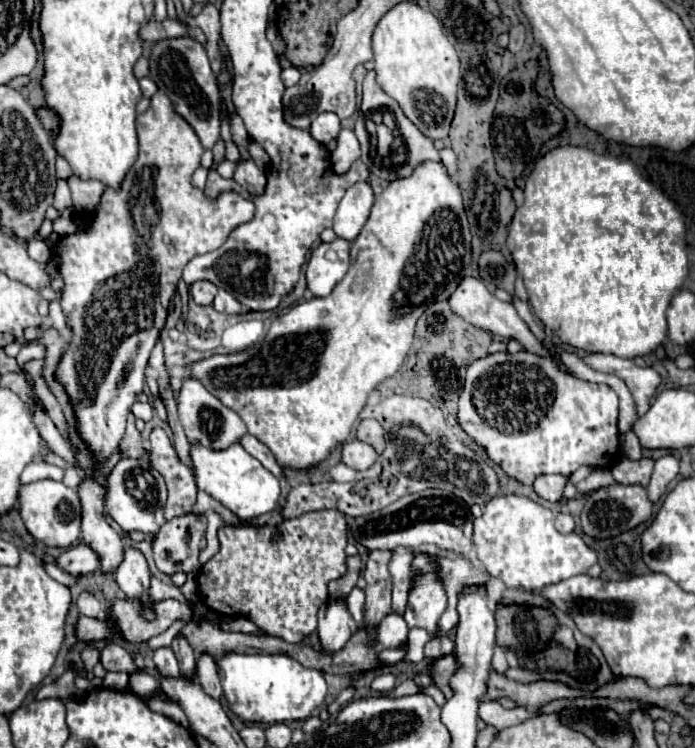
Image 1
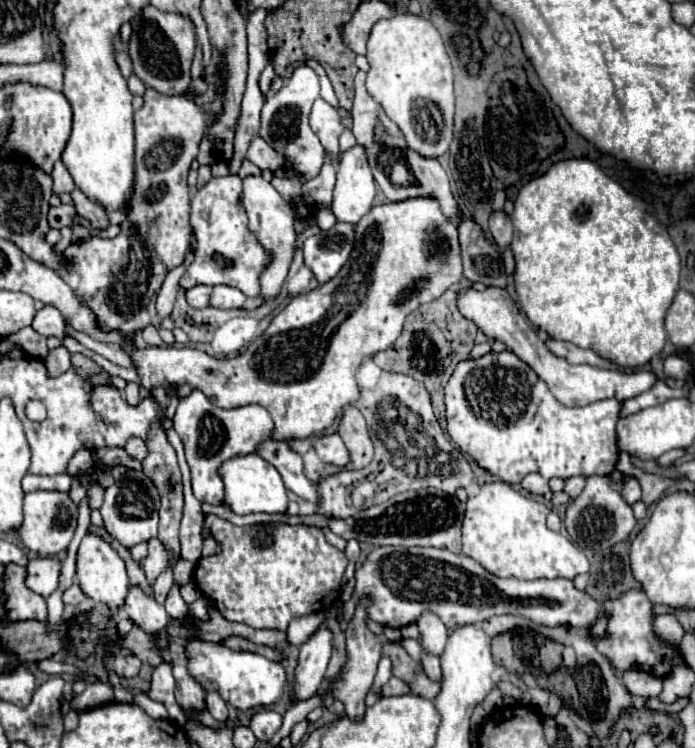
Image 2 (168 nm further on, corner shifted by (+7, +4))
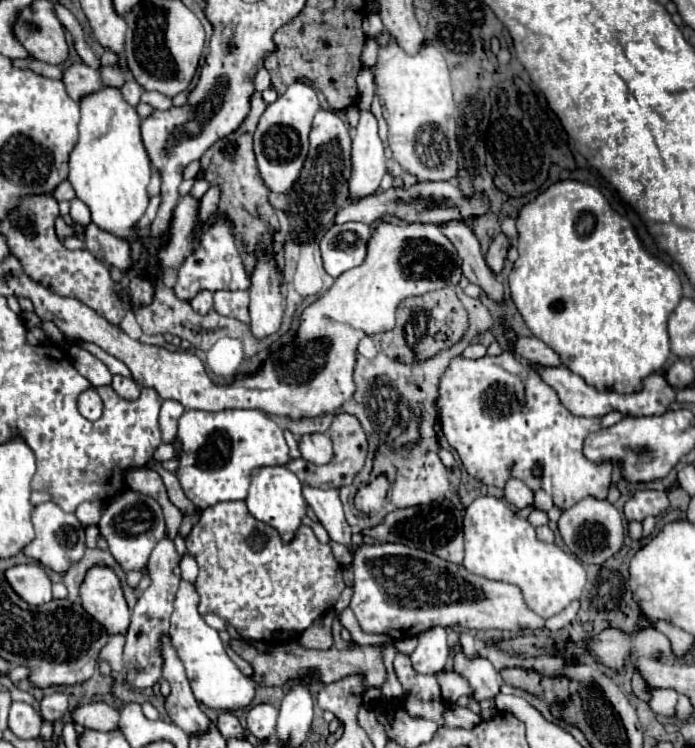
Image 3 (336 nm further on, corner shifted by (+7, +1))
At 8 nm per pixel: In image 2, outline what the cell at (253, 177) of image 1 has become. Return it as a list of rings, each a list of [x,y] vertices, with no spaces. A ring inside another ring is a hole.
[[[248,175],[242,179],[242,185],[244,185],[244,191],[242,191],[242,205],[248,213],[248,227],[258,235],[260,243],[270,249],[274,253],[274,259],[270,261],[270,265],[264,269],[262,277],[260,277],[260,285],[262,285],[262,297],[264,299],[272,299],[280,293],[280,287],[288,275],[288,267],[290,267],[290,261],[292,261],[292,255],[294,255],[294,229],[292,229],[292,221],[294,221],[294,209],[292,209],[292,203],[286,201],[262,175],[254,177],[254,175]]]

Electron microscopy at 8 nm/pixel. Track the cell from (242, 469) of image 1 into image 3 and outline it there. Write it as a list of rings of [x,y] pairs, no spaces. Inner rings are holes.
[[[272,466],[272,468],[256,470],[252,476],[246,504],[248,504],[250,514],[256,520],[276,528],[284,542],[292,542],[296,530],[302,526],[302,518],[306,516],[306,508],[308,508],[306,500],[302,496],[302,482],[286,466]]]

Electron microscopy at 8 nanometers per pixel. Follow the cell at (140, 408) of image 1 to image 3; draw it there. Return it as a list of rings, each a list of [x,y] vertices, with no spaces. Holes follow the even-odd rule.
[[[114,376],[112,380],[112,388],[116,390],[118,396],[122,396],[124,400],[136,400],[140,396],[140,386],[124,376]]]

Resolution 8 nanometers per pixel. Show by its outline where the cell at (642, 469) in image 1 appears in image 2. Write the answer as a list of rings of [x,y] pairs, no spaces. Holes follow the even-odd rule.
[[[624,477],[622,481],[622,497],[634,505],[640,497],[642,497],[642,489],[640,489],[640,483],[634,479],[634,477]]]

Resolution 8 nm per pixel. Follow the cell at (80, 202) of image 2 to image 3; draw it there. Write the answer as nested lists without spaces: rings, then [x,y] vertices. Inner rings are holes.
[[[90,224],[84,232],[86,248],[102,262],[106,262],[110,268],[126,272],[132,268],[130,258],[130,244],[110,232],[100,230],[96,224]]]

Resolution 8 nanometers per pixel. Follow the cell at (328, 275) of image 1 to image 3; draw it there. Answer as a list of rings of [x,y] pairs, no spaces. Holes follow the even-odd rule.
[[[360,222],[334,224],[320,240],[326,272],[336,278],[350,268],[360,266],[366,258],[370,234],[372,226]]]

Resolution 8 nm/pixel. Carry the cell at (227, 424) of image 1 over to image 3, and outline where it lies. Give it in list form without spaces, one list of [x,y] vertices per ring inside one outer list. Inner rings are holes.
[[[186,410],[178,422],[178,438],[182,442],[178,480],[186,498],[202,510],[218,502],[244,500],[252,470],[290,460],[282,428],[260,410]]]

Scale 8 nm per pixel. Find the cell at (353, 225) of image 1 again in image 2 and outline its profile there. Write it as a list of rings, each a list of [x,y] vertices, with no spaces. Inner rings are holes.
[[[352,147],[342,155],[330,211],[336,221],[356,225],[372,207],[376,195],[374,177],[362,147]]]

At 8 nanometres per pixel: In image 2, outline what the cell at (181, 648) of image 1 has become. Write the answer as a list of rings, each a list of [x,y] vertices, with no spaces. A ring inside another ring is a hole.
[[[174,663],[174,679],[176,679],[176,699],[184,711],[188,709],[204,709],[206,691],[202,685],[188,673],[184,663]]]

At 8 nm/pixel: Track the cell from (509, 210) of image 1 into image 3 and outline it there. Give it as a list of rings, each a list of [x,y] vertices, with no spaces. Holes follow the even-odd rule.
[[[504,234],[496,236],[494,242],[490,244],[488,252],[486,252],[486,264],[494,274],[500,274],[504,268],[504,260],[506,260],[506,252],[508,252],[508,240]]]

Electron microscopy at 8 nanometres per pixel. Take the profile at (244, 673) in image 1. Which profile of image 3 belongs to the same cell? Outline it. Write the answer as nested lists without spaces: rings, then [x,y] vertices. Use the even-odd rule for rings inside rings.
[[[186,580],[180,582],[180,590],[176,594],[174,612],[170,620],[170,642],[186,668],[186,676],[190,680],[192,692],[198,702],[202,702],[206,708],[226,710],[226,712],[250,706],[254,692],[256,692],[252,678],[244,676],[234,666],[234,662],[226,654],[226,648],[218,632],[202,620],[202,616],[198,614],[198,594],[194,586]]]

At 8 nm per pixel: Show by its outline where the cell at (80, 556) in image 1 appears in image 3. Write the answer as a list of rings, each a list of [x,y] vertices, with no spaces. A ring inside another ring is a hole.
[[[20,564],[4,572],[12,590],[28,604],[40,606],[52,600],[52,584],[40,564]]]

